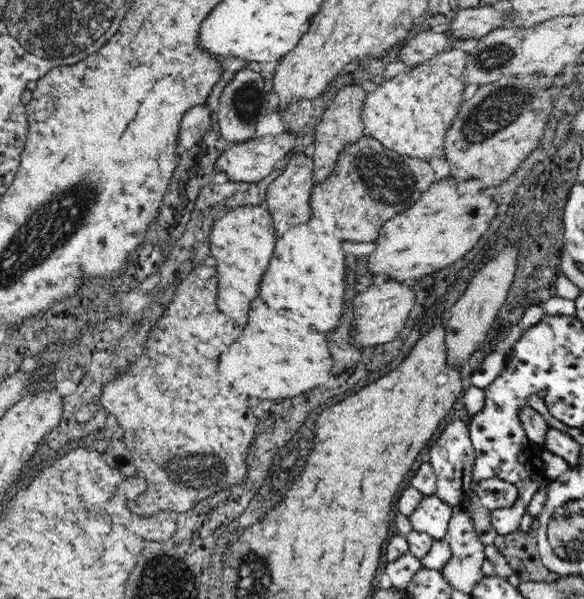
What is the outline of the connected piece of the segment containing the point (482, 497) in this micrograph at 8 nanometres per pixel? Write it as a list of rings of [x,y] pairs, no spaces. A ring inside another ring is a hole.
[[[499,478],[480,480],[471,488],[471,492],[461,506],[468,511],[474,523],[474,531],[478,533],[478,539],[484,546],[494,545],[499,535],[492,526],[489,512],[499,508],[510,508],[517,498],[518,489]]]

